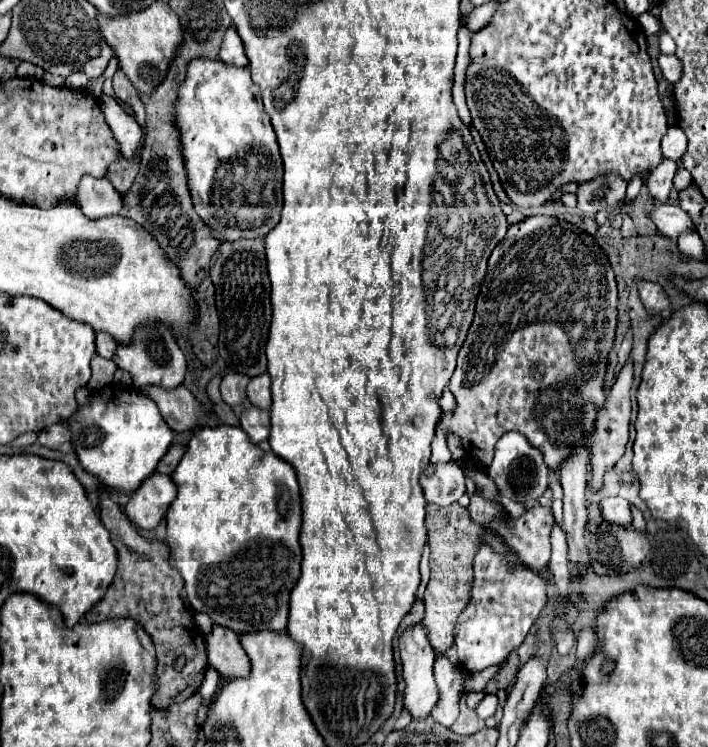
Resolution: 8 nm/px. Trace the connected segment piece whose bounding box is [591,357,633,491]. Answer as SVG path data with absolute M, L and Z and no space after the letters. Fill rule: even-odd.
M629 357L615 381L615 385L607 393L607 401L603 409L597 415L597 427L595 435L591 439L591 491L599 491L603 485L603 473L617 463L617 459L625 453L625 445L629 439L629 413L631 413L631 403L629 403L629 391L633 385L633 359Z

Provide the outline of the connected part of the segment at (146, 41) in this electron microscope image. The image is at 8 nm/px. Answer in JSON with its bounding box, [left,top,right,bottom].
[99,1,181,93]

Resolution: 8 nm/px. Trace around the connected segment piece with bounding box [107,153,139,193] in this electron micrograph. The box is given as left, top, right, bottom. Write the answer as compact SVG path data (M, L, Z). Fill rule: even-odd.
M139 153L135 157L135 161L127 161L123 157L117 163L113 163L111 169L109 169L107 179L115 185L115 189L119 193L127 193L131 183L133 183L133 179L135 179L135 175L137 175L137 169L139 169Z

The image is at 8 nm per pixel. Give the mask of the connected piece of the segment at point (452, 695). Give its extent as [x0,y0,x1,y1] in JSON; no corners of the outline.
[433,655,465,727]

